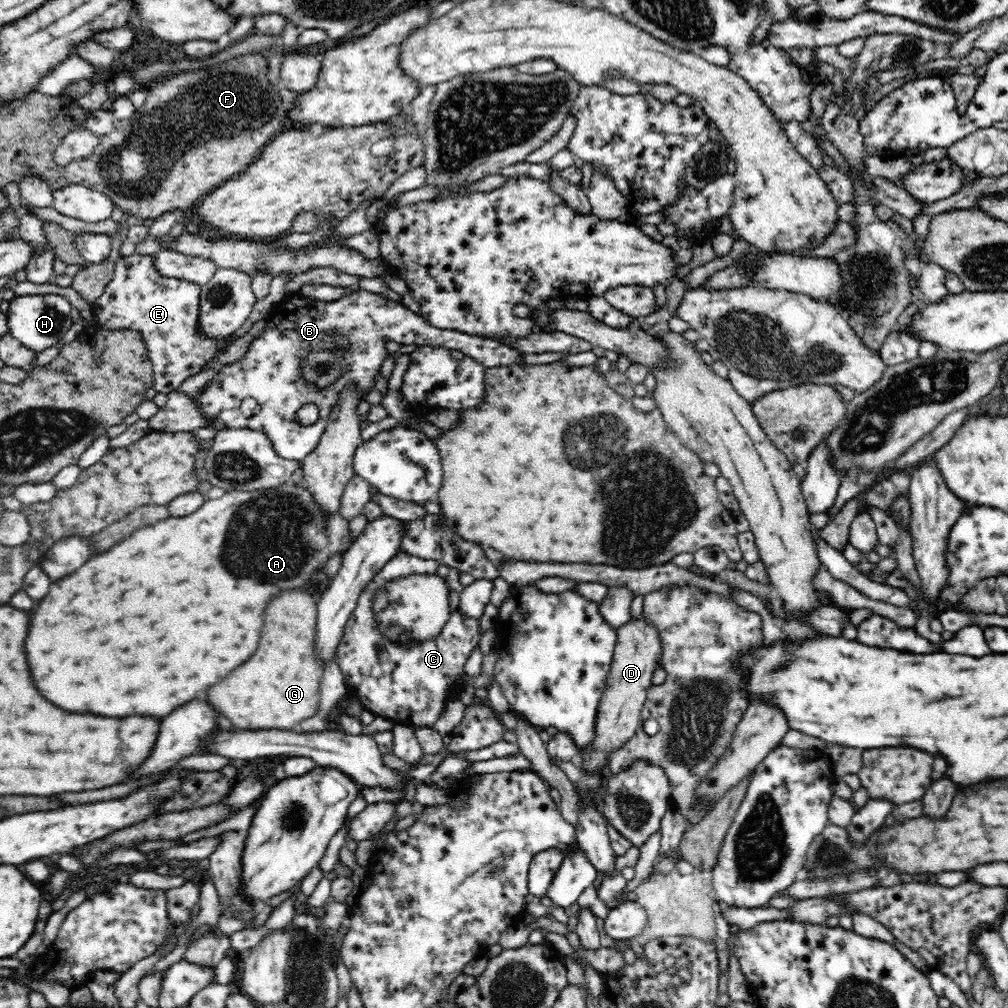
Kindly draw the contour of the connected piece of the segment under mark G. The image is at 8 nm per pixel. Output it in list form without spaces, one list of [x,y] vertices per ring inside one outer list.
[[[298,589],[278,594],[266,610],[256,654],[228,678],[208,690],[206,697],[236,730],[295,730],[298,722],[318,712],[324,664],[317,652],[317,603]]]

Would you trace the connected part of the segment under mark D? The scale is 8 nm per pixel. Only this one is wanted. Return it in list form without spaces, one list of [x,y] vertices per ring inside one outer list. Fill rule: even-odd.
[[[644,619],[628,621],[616,630],[616,646],[612,654],[606,686],[596,708],[593,742],[580,750],[576,765],[586,774],[604,777],[612,752],[629,742],[640,727],[641,712],[648,689],[652,686],[652,674],[660,662],[660,641],[654,627]]]

